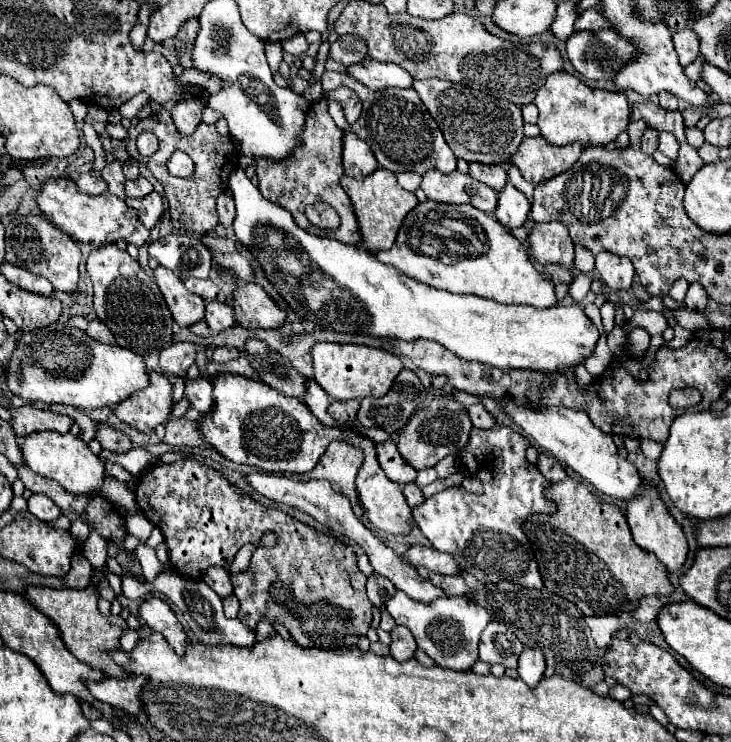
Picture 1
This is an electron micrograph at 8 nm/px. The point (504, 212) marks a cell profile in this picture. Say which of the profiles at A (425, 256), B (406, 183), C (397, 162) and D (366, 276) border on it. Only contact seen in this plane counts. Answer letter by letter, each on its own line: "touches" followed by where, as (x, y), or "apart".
A: touches (499, 222)
B: apart
C: apart
D: apart

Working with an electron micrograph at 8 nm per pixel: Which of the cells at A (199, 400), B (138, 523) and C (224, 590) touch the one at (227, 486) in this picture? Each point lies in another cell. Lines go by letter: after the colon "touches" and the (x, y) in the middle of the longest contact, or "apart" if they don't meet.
A: apart
B: touches (147, 518)
C: touches (214, 566)

